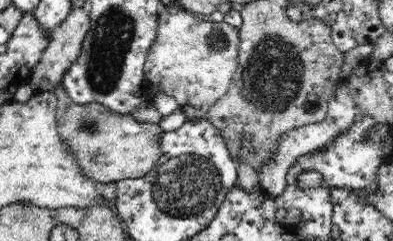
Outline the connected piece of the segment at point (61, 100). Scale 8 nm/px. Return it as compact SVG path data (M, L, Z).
M63 85L56 87L57 127L66 140L82 172L94 182L113 183L146 176L161 159L160 140L163 135L159 124L140 123L131 115L114 113L100 104L78 105L66 94Z

